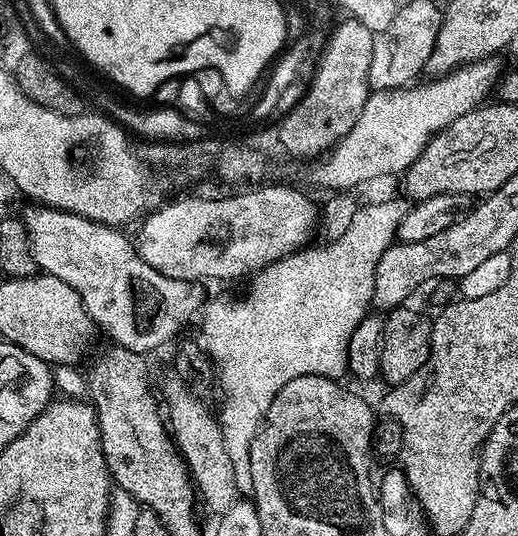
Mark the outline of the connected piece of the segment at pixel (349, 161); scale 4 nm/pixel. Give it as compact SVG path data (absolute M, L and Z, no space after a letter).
M494 58L477 60L455 68L447 76L426 82L430 84L371 91L360 118L356 118L356 126L352 126L329 152L311 163L314 164L310 168L311 182L330 188L328 190L351 190L357 184L378 180L381 176L405 173L436 133L481 105L489 97L486 95L495 91L500 79L498 62Z

